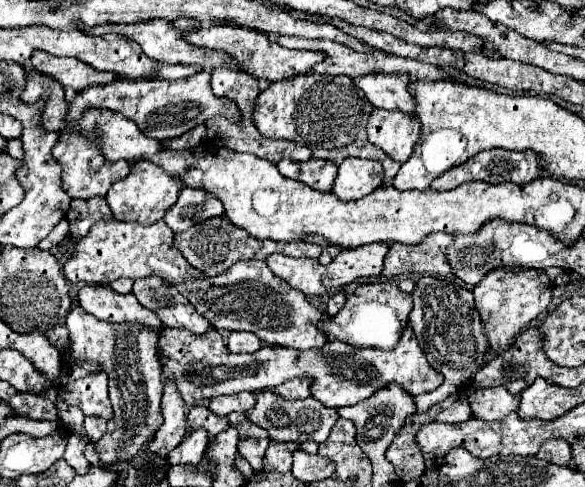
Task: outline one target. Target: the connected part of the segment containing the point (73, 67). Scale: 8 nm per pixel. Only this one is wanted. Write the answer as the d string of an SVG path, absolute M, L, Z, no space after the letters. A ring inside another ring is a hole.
M40 50L32 52L30 64L40 74L52 76L64 88L72 88L76 92L80 92L88 86L94 86L94 84L108 84L108 82L116 80L116 76L112 72L96 72L92 66L88 66L76 58L58 58L48 52L40 52Z

